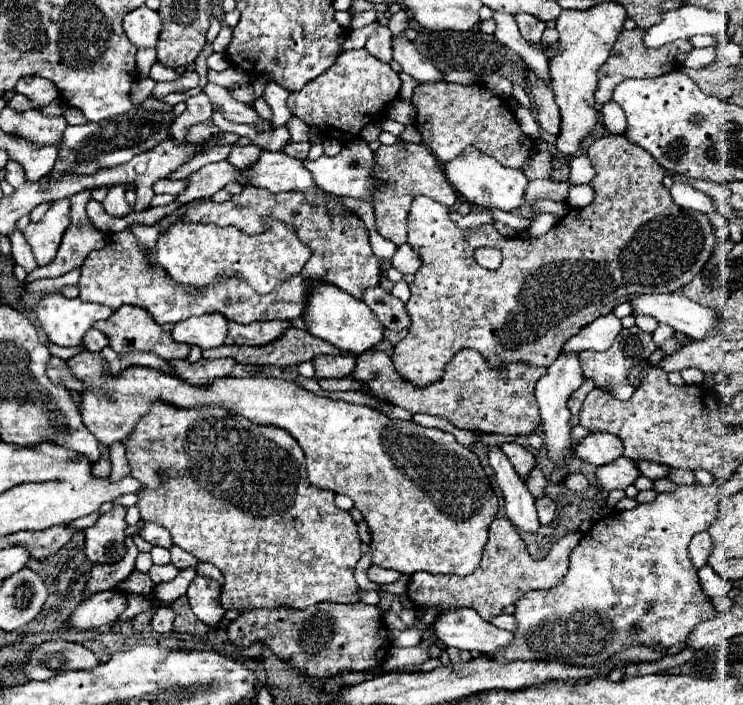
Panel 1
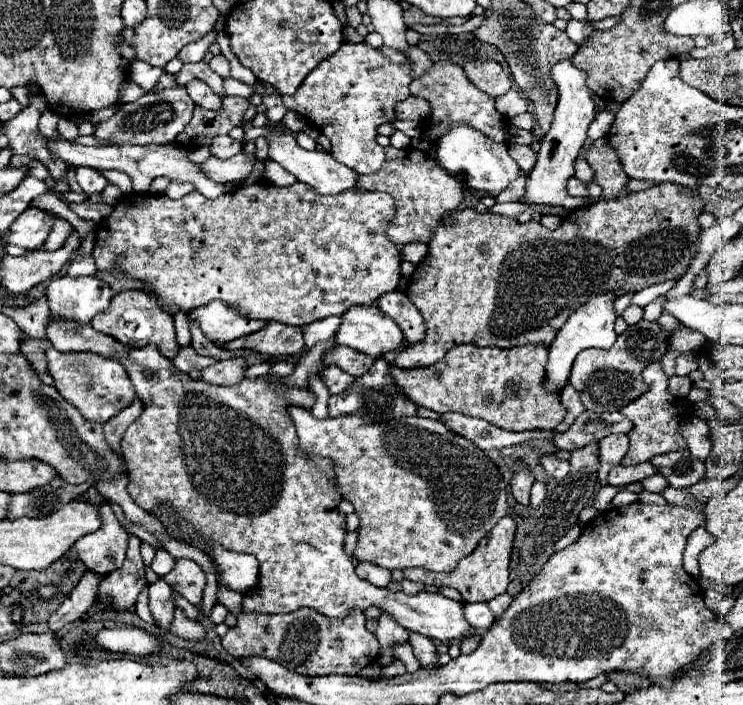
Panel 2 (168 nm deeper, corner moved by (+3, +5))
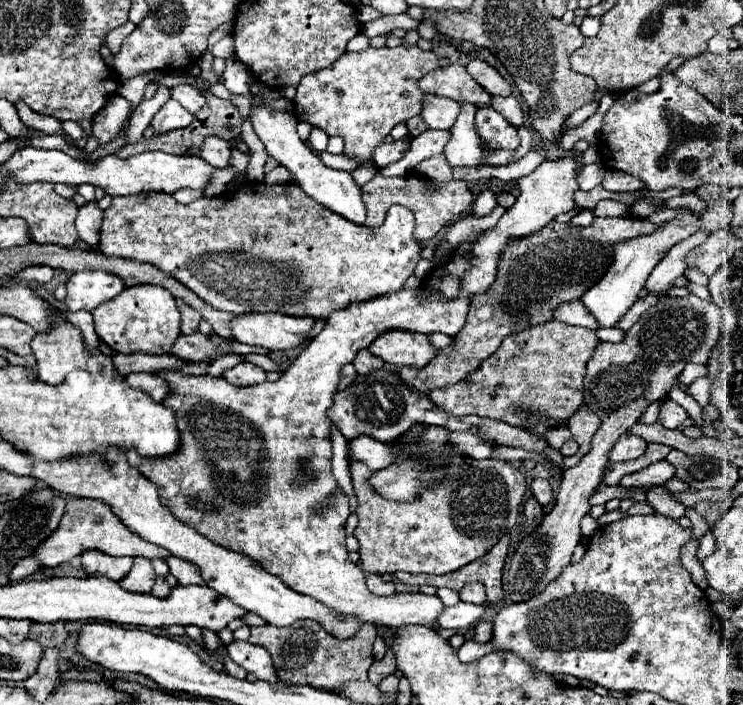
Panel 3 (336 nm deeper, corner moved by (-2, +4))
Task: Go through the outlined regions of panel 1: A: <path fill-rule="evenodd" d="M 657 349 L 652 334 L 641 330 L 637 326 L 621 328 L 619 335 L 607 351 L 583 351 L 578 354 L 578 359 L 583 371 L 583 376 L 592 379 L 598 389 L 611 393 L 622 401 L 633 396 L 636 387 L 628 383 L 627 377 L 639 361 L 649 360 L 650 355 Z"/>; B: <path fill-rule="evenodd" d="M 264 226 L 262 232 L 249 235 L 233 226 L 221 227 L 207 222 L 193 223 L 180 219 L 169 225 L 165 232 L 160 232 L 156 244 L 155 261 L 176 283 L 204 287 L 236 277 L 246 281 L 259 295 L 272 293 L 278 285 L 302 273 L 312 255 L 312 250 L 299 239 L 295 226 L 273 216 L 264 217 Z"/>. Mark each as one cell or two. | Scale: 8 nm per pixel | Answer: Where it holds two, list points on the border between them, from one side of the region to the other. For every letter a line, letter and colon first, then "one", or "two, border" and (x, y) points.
A: one
B: one

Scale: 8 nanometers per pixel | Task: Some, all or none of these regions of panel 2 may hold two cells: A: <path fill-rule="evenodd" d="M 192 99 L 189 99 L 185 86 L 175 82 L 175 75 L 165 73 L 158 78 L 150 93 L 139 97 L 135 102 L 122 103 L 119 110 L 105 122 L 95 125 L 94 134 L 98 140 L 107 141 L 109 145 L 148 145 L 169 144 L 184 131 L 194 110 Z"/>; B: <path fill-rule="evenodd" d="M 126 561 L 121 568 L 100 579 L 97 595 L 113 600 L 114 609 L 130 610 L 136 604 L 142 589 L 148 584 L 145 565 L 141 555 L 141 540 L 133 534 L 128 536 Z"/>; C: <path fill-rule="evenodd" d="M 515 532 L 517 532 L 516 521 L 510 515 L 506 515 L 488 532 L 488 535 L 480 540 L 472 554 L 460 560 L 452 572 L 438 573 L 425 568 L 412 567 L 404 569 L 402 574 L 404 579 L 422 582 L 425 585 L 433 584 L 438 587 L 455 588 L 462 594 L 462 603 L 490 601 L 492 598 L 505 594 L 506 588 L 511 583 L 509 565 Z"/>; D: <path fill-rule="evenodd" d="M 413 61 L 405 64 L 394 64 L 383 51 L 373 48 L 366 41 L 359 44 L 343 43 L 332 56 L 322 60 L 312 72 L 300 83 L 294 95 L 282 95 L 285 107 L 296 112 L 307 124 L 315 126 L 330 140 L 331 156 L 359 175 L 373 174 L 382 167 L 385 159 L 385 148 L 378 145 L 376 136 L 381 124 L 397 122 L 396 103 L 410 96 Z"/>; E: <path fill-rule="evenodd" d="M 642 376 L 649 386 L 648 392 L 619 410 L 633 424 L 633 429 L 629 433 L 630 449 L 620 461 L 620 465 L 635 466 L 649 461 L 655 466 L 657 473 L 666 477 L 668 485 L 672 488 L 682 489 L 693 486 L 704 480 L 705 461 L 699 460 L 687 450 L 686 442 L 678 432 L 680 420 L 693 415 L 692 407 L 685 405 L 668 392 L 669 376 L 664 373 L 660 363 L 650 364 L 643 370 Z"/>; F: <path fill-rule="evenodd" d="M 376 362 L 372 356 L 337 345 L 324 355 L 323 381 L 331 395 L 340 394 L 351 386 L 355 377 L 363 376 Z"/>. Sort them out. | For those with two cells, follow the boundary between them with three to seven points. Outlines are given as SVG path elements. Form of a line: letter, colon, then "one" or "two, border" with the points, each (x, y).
A: two, border (178, 85), (166, 87), (156, 92), (150, 91)
B: one
C: one
D: one
E: two, border (686, 449), (667, 451), (654, 455), (648, 460)
F: two, border (326, 366), (336, 365), (354, 377)

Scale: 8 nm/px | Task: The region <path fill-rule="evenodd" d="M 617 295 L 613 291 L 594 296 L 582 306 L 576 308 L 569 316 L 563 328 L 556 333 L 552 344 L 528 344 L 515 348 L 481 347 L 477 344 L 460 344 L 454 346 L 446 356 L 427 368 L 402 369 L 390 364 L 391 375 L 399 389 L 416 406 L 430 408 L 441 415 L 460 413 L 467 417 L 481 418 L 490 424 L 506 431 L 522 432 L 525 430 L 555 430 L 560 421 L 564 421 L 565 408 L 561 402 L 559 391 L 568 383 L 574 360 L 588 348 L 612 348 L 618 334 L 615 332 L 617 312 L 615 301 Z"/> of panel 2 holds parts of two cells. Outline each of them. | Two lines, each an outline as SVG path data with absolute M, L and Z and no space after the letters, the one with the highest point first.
M611 291L588 299L582 306L576 308L575 312L572 312L563 328L556 333L556 338L552 344L548 345L549 359L545 368L545 389L550 394L558 394L566 384L569 384L572 365L580 352L588 348L612 348L618 336L614 328L616 318L619 316L615 310L616 298L616 293Z
M477 344L454 346L446 356L427 368L402 369L390 364L391 375L399 389L416 406L430 408L441 415L460 413L467 417L481 418L506 431L555 430L564 421L565 408L559 394L550 394L545 389L545 368L549 359L549 347L528 344L515 348L481 347Z

